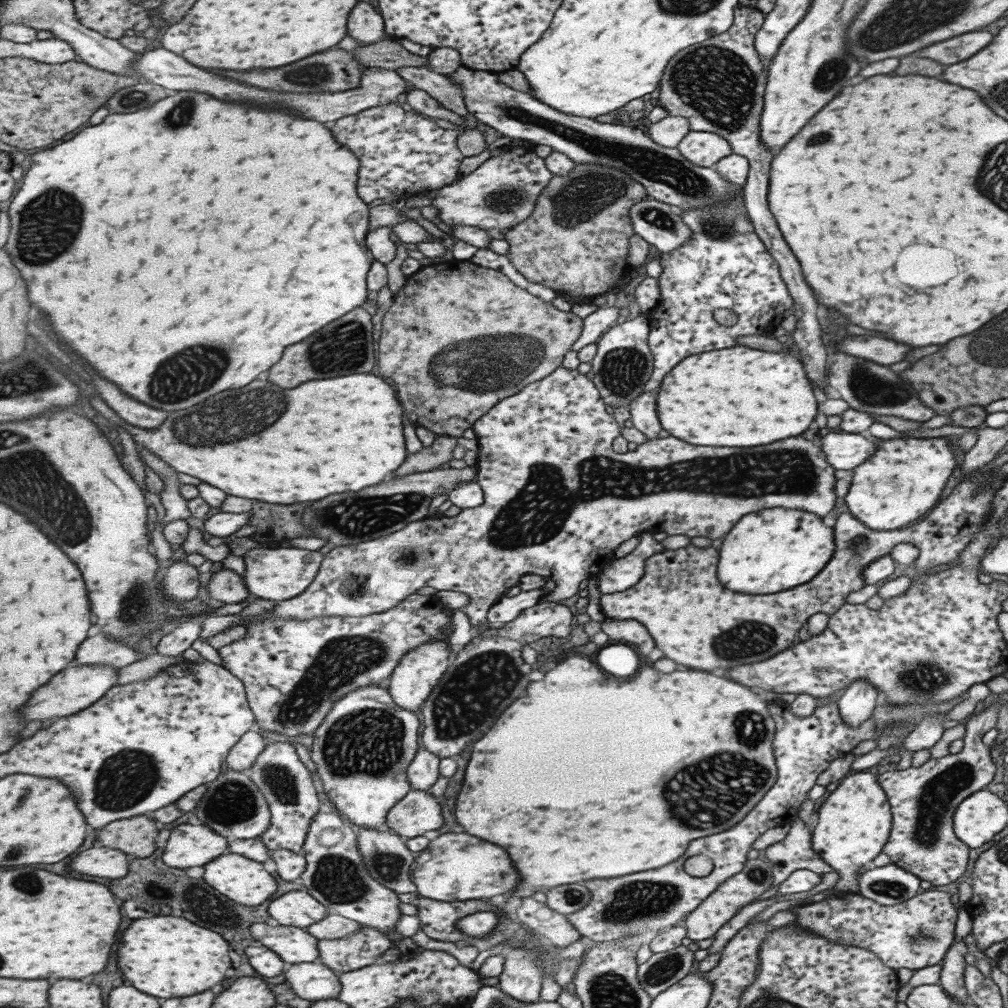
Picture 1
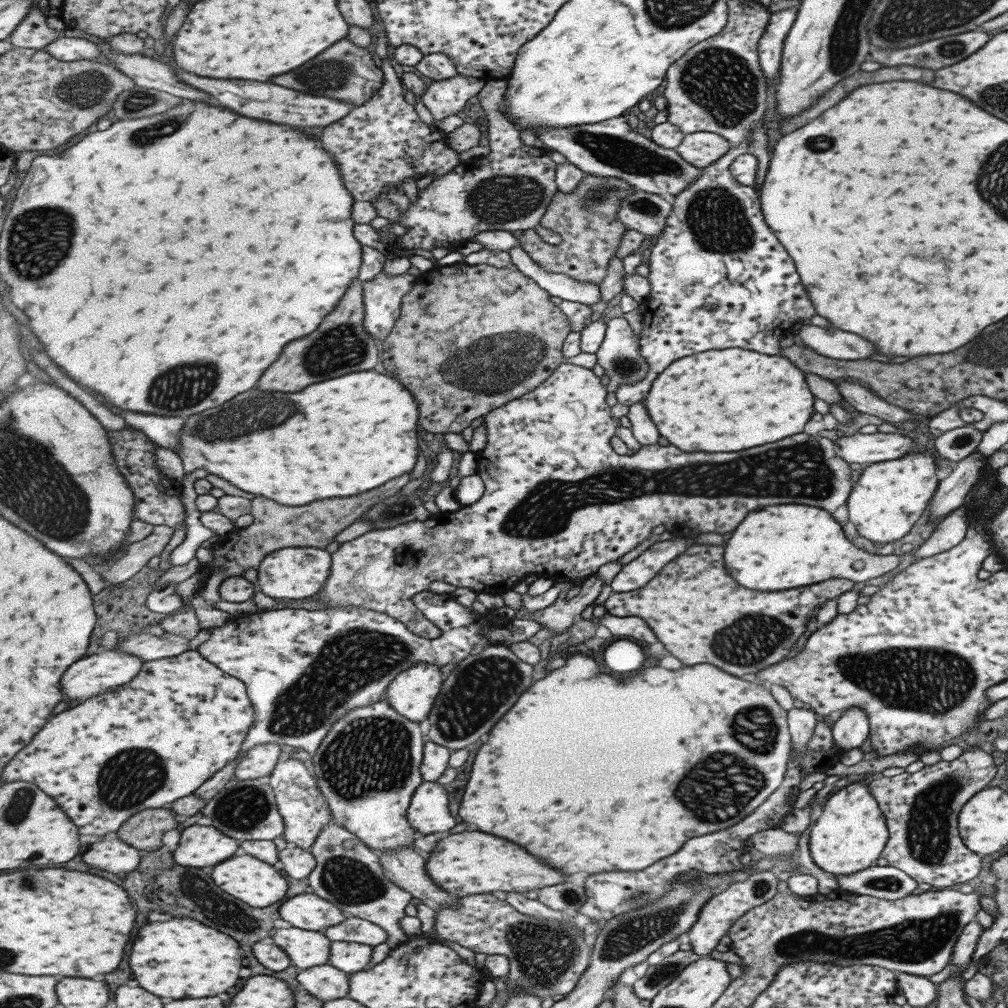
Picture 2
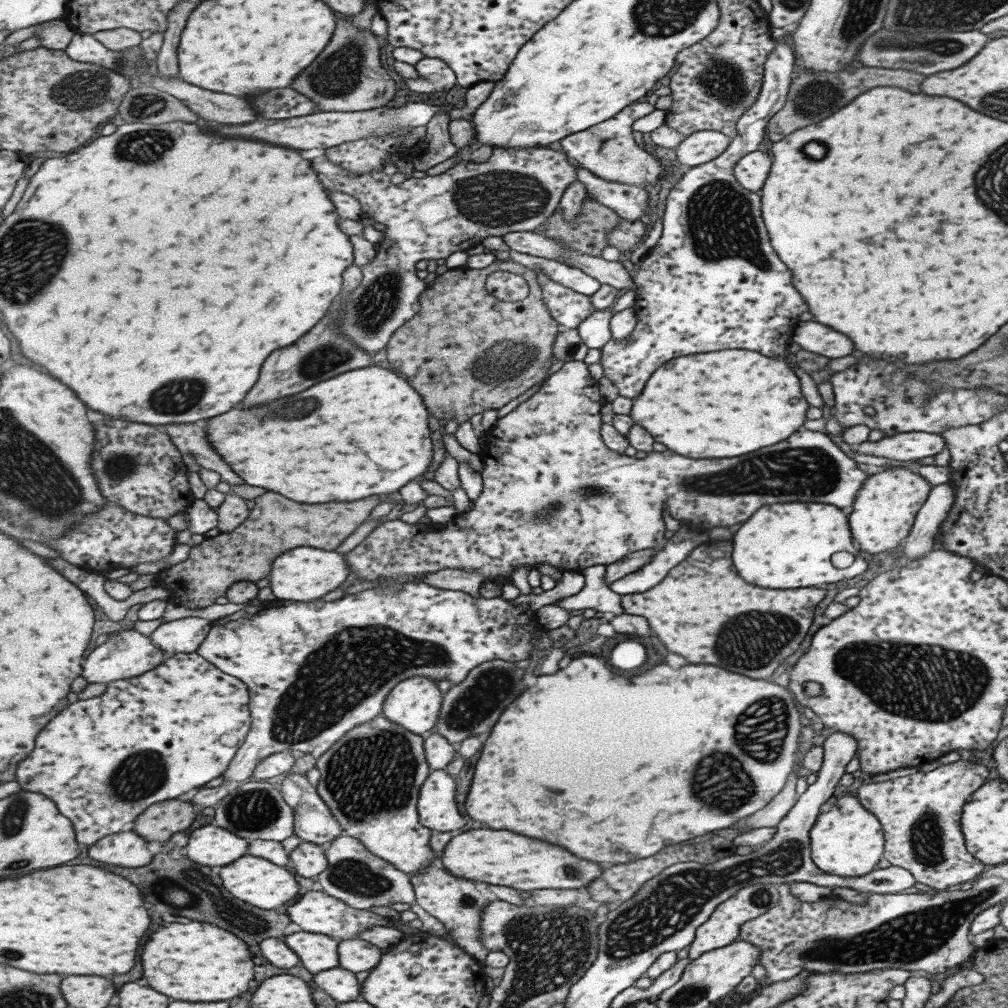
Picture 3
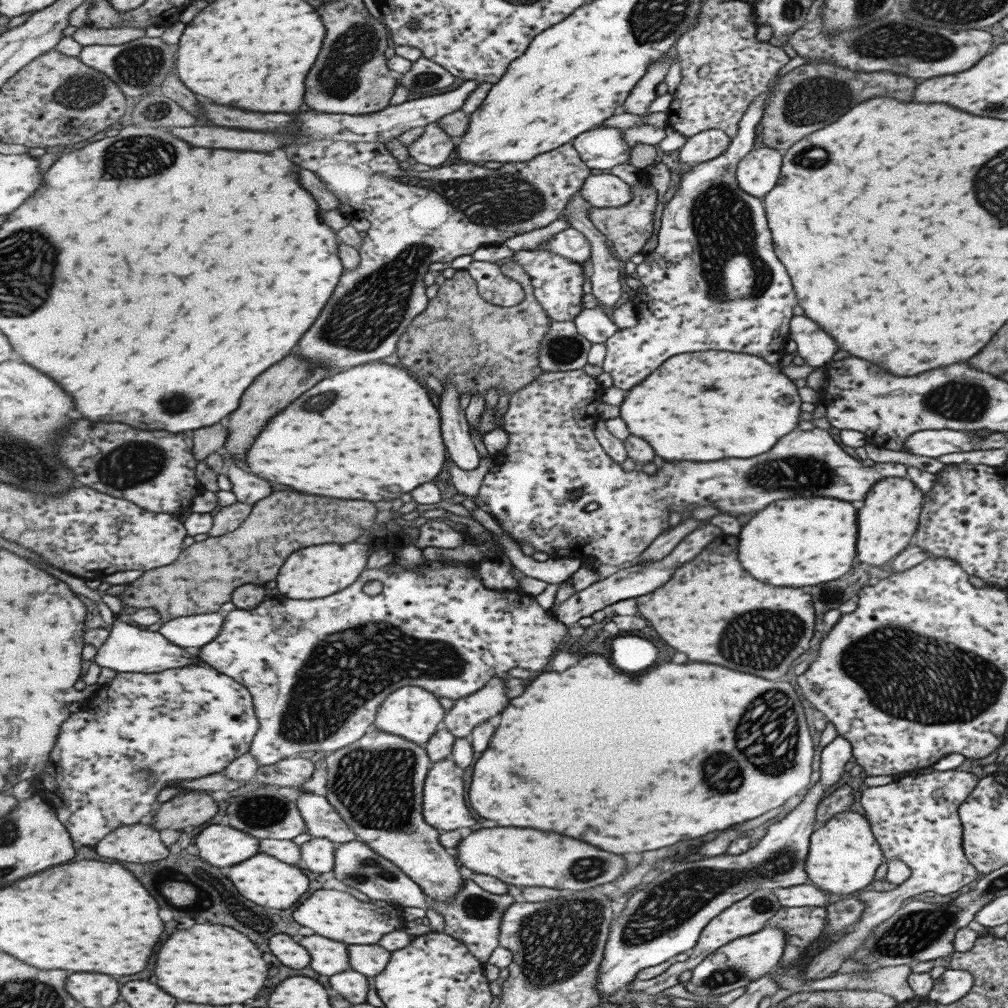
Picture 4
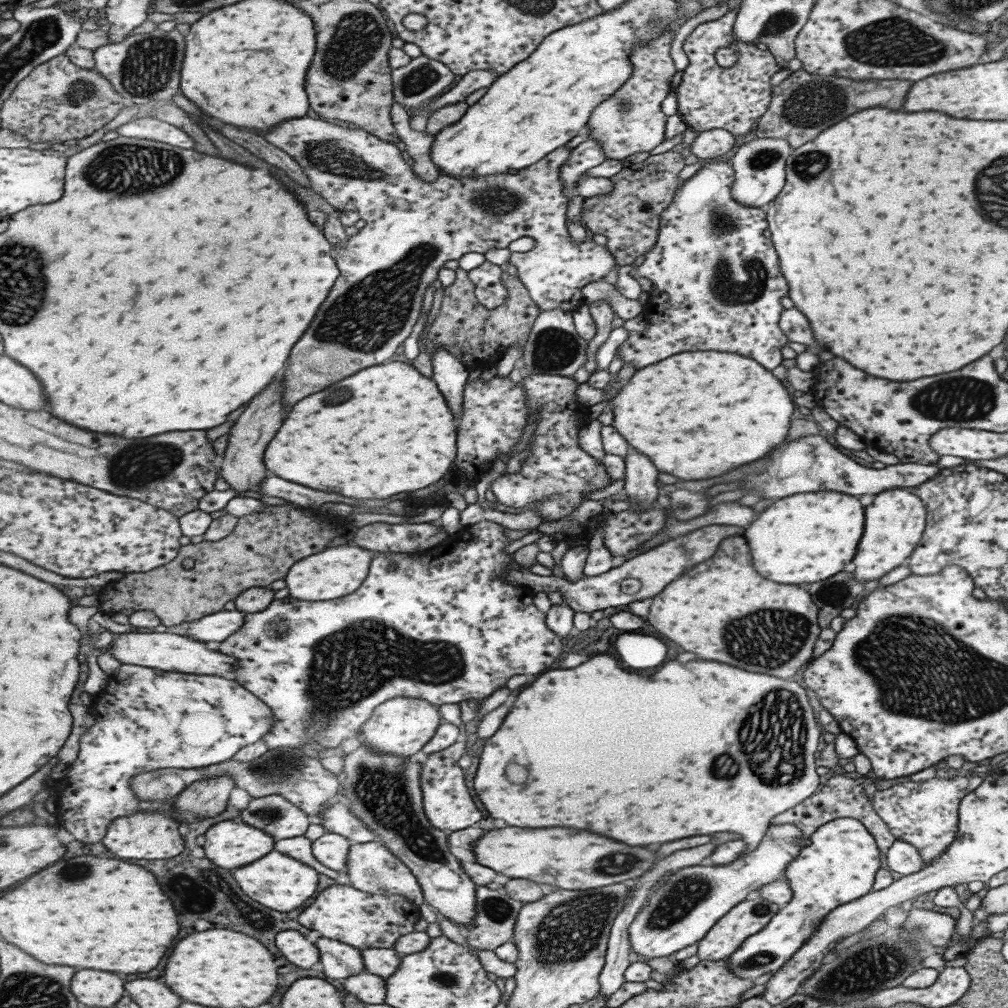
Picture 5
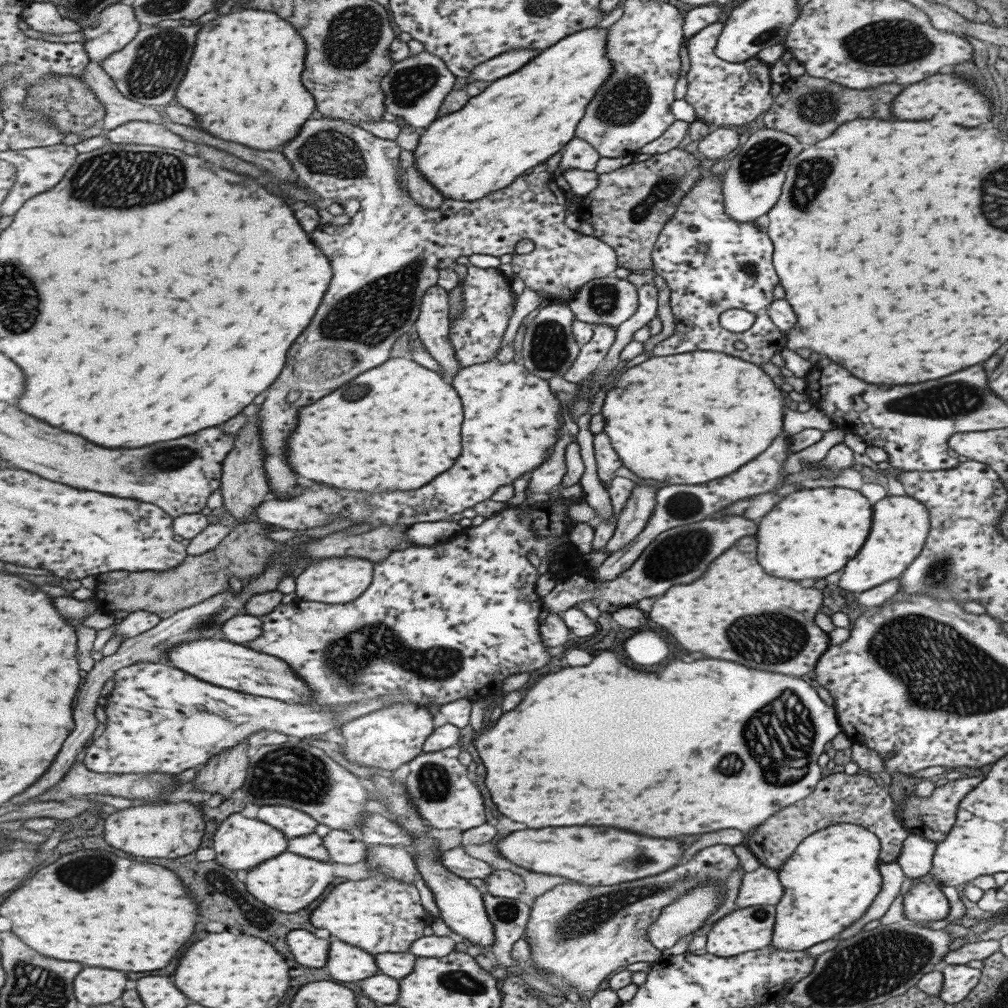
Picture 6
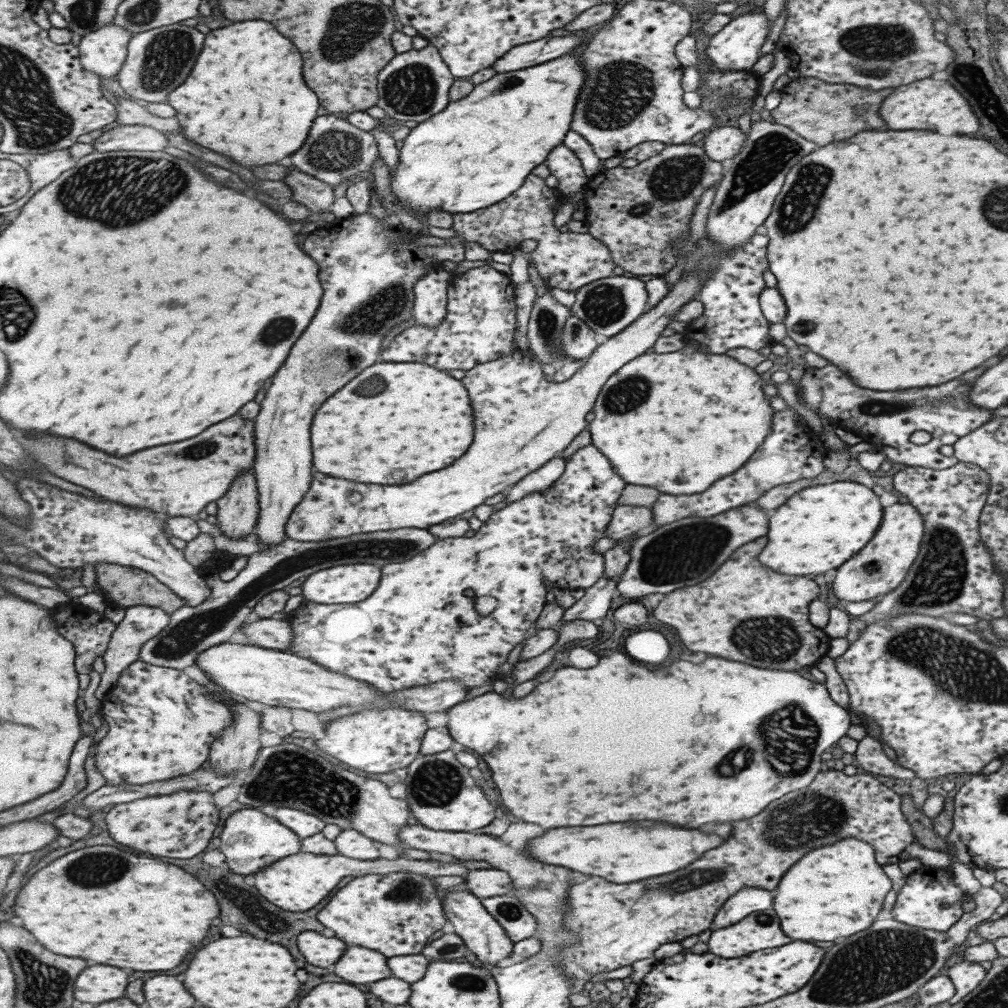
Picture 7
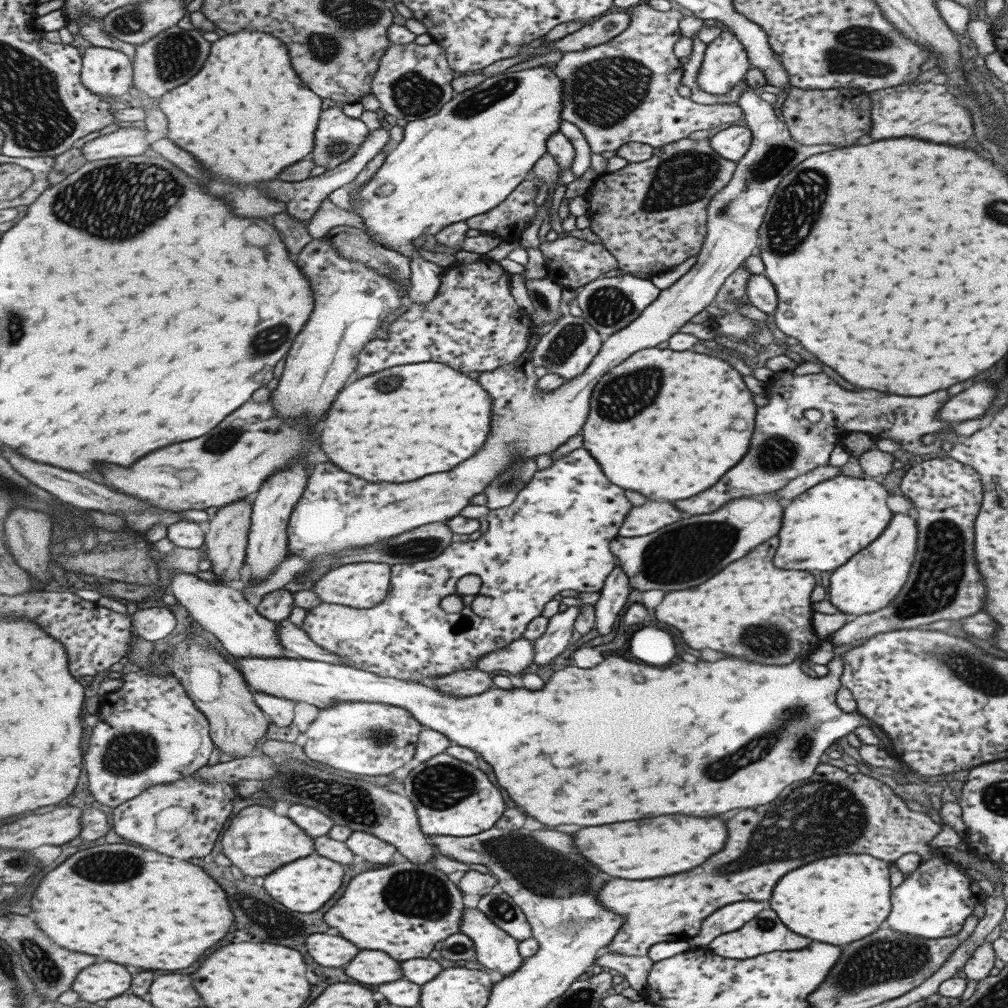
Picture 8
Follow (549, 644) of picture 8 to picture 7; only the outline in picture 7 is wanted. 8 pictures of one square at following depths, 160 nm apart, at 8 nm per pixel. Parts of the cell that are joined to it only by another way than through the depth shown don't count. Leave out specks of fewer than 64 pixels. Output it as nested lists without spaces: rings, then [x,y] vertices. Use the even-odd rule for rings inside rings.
[[[603,574],[603,576],[599,577],[589,588],[584,589],[584,595],[580,599],[576,600],[573,605],[565,609],[565,616],[563,616],[563,614],[559,615],[561,622],[559,622],[560,624],[558,627],[560,627],[563,622],[569,622],[572,620],[589,619],[592,621],[594,618],[603,618],[605,612],[607,612],[607,609],[612,604],[615,590],[616,582],[613,579],[605,577]]]

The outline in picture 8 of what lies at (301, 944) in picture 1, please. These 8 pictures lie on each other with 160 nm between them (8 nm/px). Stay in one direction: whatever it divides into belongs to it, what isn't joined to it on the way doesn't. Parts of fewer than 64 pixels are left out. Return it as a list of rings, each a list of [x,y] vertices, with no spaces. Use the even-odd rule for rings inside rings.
[[[361,950],[347,966],[347,974],[363,984],[384,985],[386,982],[401,980],[404,972],[401,962],[382,950]]]

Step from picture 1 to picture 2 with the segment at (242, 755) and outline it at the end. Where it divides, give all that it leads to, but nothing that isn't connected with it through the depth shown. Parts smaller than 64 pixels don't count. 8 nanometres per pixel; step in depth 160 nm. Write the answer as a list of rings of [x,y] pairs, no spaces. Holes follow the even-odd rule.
[[[262,744],[250,748],[236,766],[236,778],[253,780],[261,776],[270,776],[281,756],[278,744]]]

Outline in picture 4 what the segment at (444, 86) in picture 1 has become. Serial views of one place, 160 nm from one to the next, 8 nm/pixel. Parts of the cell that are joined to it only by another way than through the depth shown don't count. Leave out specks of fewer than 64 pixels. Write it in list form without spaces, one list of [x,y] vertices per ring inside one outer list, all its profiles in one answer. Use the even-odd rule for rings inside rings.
[[[434,122],[409,146],[410,156],[421,164],[433,168],[441,167],[456,151],[457,142],[457,139],[448,135],[438,122]]]

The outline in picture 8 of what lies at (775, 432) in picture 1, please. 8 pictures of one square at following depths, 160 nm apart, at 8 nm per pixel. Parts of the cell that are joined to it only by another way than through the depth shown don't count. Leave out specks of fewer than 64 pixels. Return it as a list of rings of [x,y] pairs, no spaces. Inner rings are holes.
[[[656,347],[647,348],[633,353],[621,365],[615,366],[609,373],[605,373],[598,381],[591,396],[588,422],[583,430],[584,448],[589,450],[589,454],[600,463],[605,476],[623,490],[639,491],[649,501],[659,500],[672,503],[707,490],[709,486],[713,486],[717,482],[717,478],[721,474],[725,474],[731,466],[735,466],[745,456],[745,452],[749,448],[751,432],[753,432],[753,418],[755,418],[755,404],[751,400],[751,394],[745,388],[739,372],[733,370],[731,364],[724,359],[700,354],[691,349],[673,351]]]

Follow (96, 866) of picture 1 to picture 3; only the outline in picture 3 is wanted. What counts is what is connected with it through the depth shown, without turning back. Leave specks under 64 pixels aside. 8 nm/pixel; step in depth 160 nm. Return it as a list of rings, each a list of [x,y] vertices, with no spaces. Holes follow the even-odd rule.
[[[131,829],[102,838],[91,846],[89,856],[115,866],[121,864],[125,868],[139,868],[151,864],[153,860],[153,852],[147,843],[137,831]]]

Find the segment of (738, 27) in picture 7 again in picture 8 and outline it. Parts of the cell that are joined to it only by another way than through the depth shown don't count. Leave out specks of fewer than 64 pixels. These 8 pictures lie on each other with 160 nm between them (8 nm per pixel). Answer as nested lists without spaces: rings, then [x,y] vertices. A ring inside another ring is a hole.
[[[721,31],[706,44],[696,83],[703,92],[725,94],[744,78],[750,67],[744,46],[737,37],[731,31]]]

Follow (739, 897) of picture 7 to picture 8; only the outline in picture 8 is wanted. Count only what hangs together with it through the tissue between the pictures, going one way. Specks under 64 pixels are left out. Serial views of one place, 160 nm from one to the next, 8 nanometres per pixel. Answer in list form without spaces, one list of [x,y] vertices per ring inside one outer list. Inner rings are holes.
[[[747,899],[725,904],[704,918],[700,924],[699,933],[687,939],[686,942],[691,949],[706,948],[713,938],[717,938],[719,934],[738,930],[742,924],[749,922],[761,910],[763,910],[763,901]]]

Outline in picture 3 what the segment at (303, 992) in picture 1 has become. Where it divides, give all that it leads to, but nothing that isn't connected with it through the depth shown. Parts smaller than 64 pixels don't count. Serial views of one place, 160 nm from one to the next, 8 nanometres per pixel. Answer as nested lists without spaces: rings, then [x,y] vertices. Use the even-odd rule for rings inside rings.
[[[340,966],[317,973],[314,976],[314,987],[319,987],[341,1003],[356,1001],[362,996],[362,986],[354,972]]]

